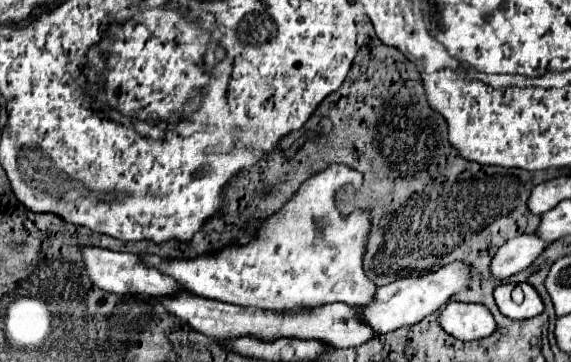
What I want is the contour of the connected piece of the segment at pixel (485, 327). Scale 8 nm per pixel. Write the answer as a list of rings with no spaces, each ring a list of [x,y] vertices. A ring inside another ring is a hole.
[[[452,300],[442,308],[438,324],[444,328],[444,332],[458,340],[486,338],[496,330],[496,322],[486,306]]]

